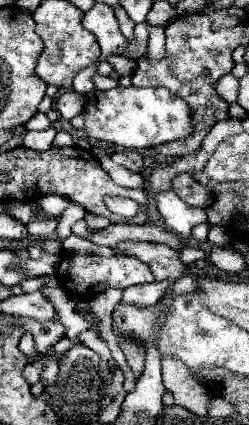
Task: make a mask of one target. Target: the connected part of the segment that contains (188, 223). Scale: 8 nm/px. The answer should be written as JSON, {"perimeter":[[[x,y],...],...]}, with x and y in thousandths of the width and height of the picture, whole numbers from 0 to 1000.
{"perimeter":[[[655,452],[639,456],[631,466],[631,489],[639,489],[639,504],[663,522],[663,532],[703,551],[719,555],[727,565],[751,565],[767,560],[767,536],[783,527],[807,527],[807,522],[831,522],[831,504],[815,489],[783,489],[783,485],[759,485],[743,480],[703,452]]]}

